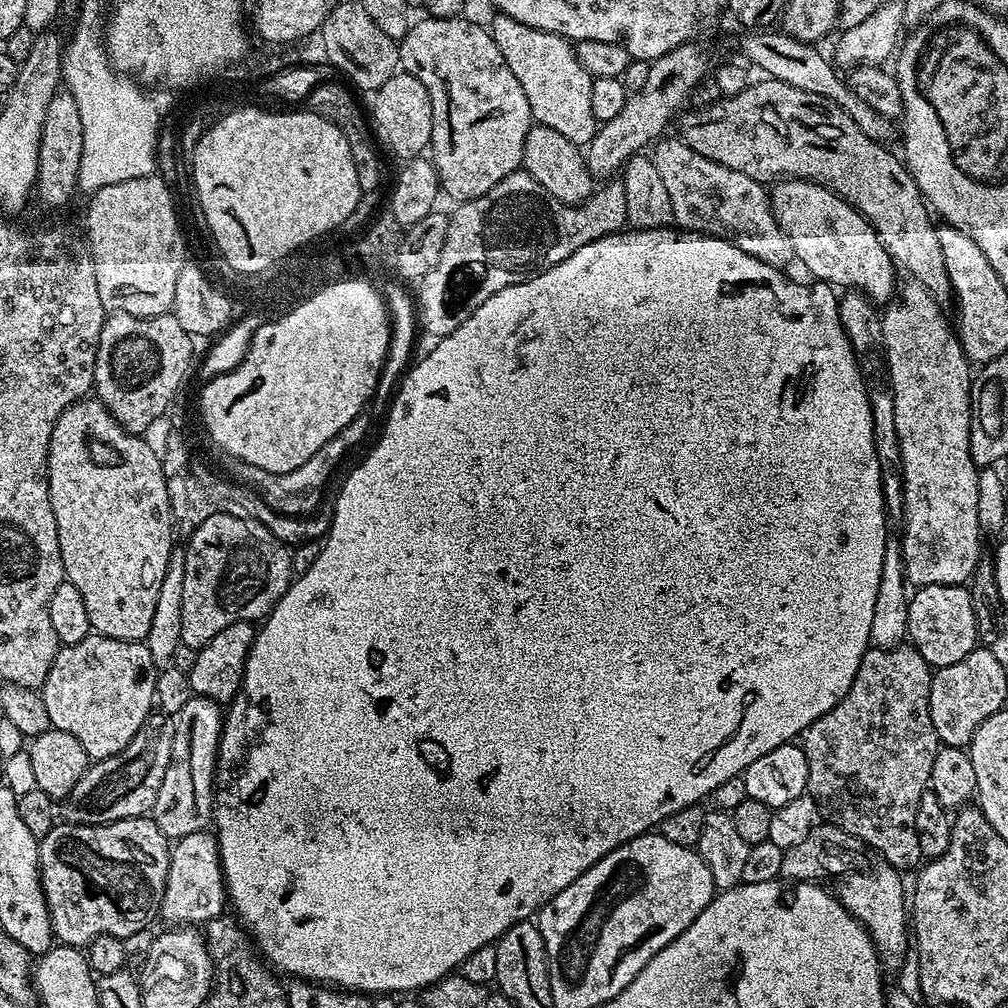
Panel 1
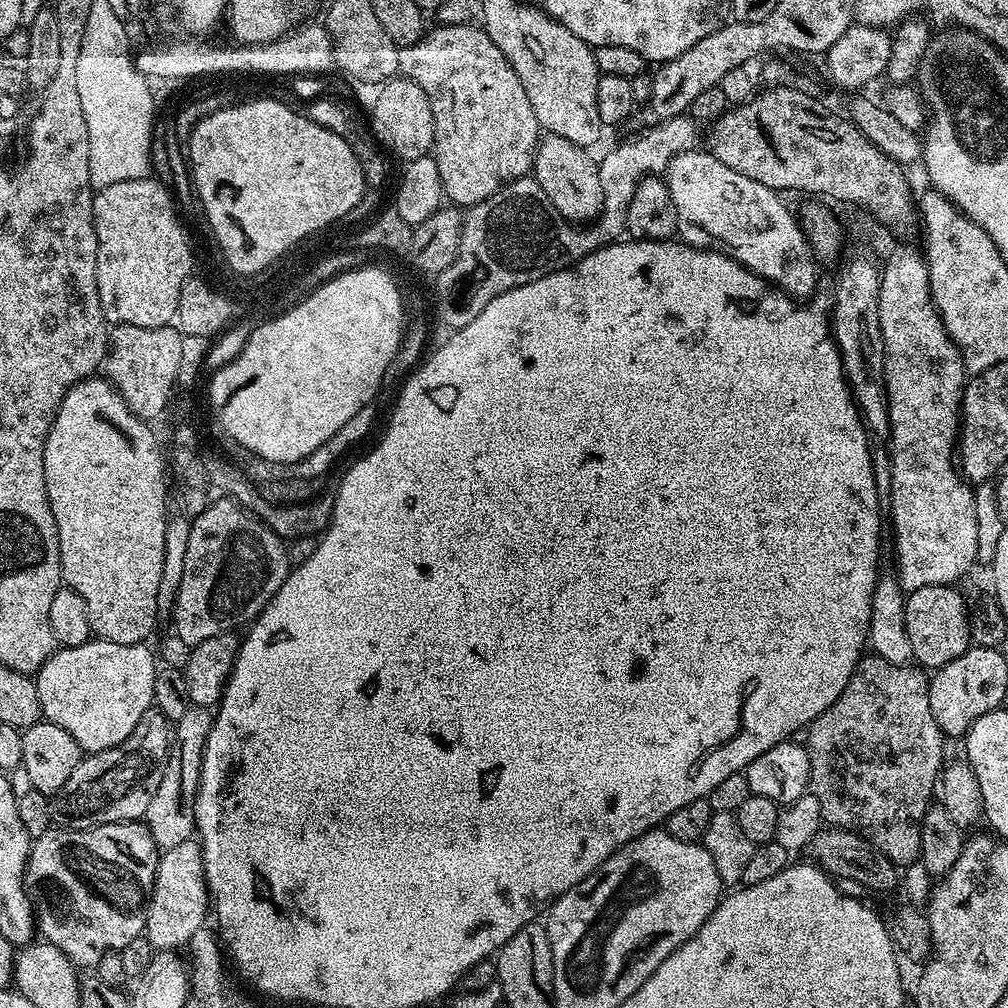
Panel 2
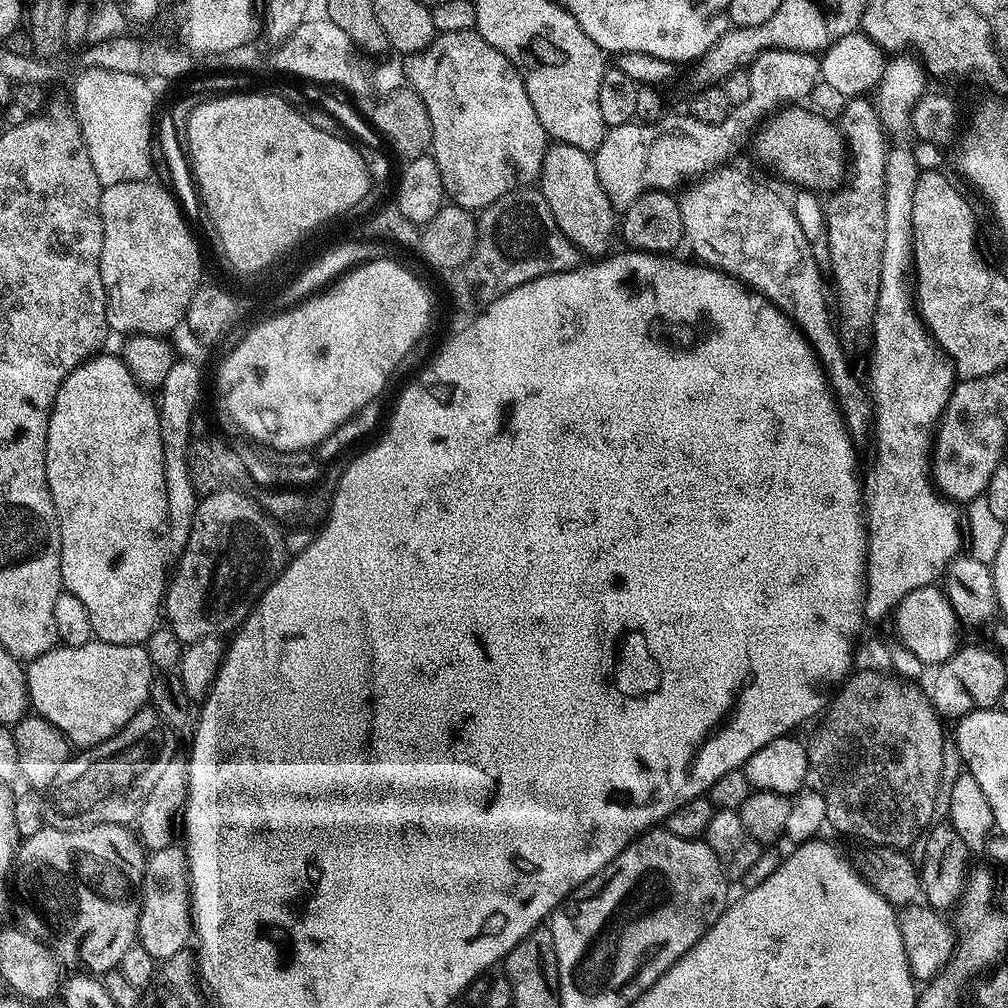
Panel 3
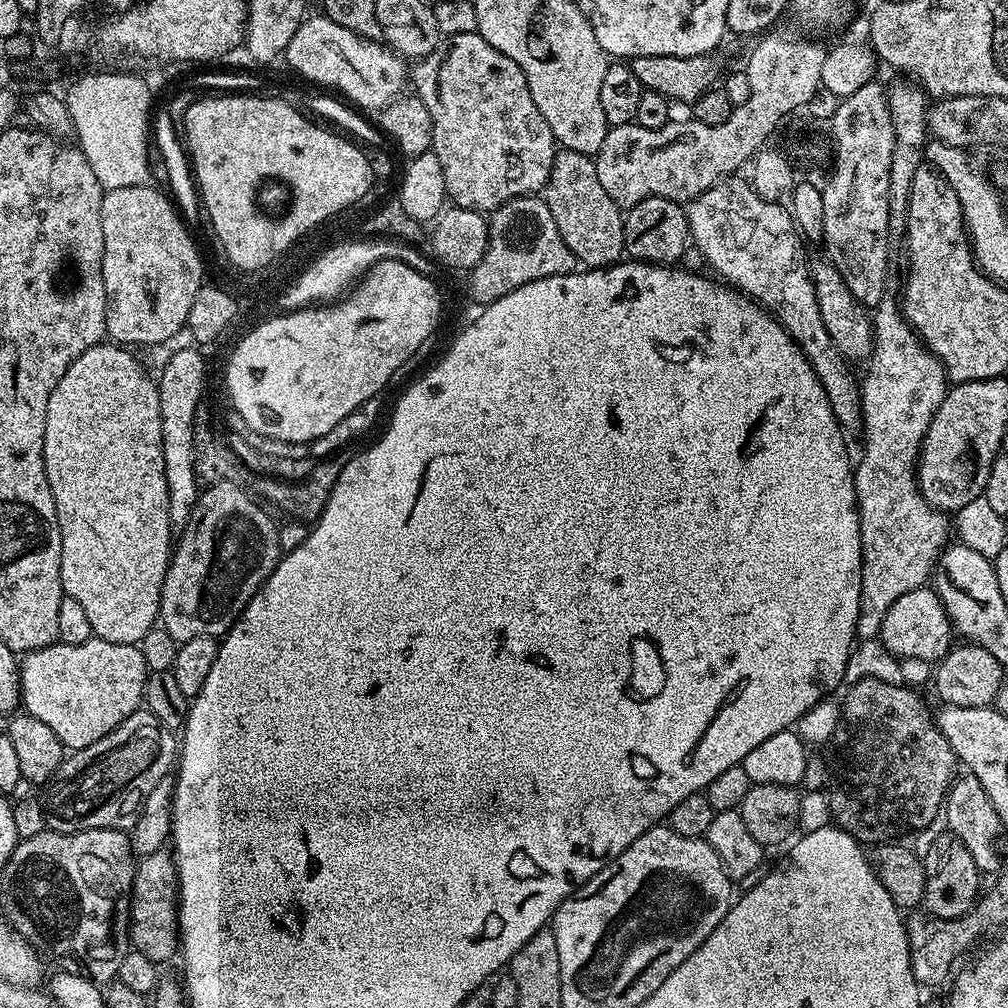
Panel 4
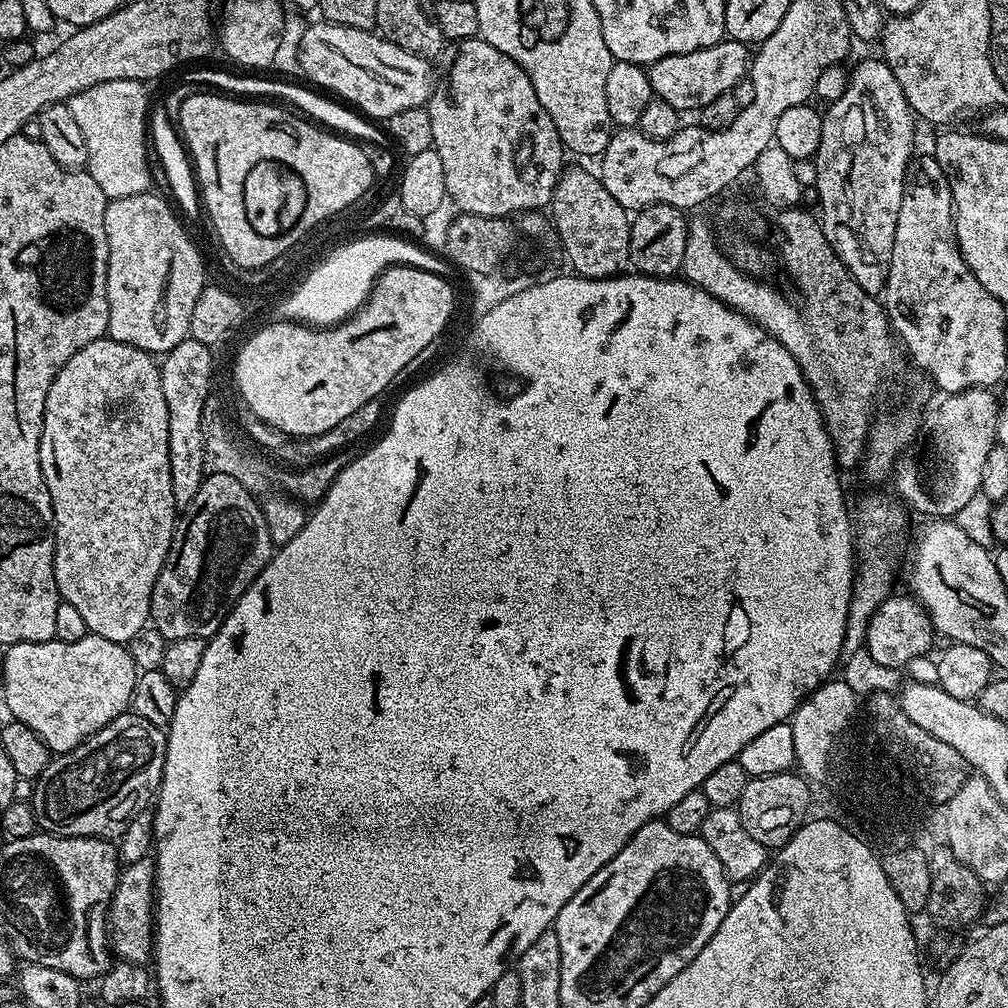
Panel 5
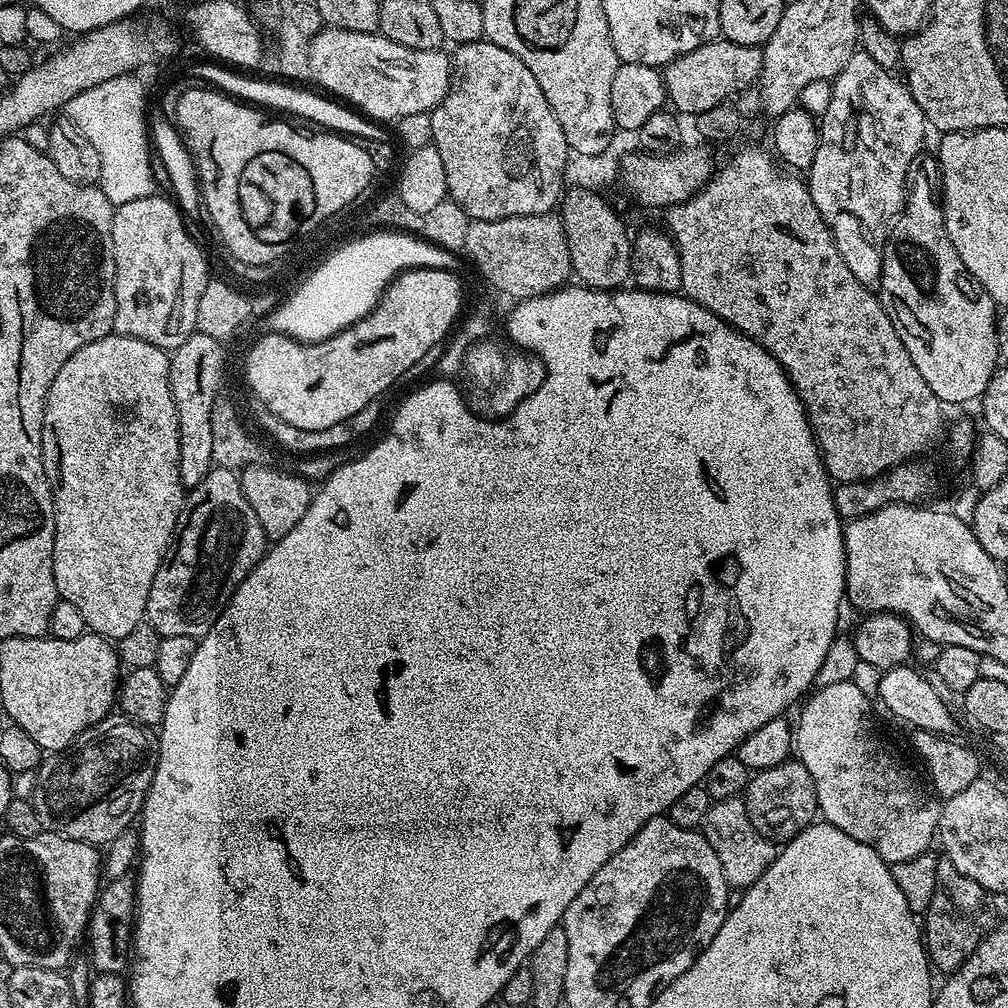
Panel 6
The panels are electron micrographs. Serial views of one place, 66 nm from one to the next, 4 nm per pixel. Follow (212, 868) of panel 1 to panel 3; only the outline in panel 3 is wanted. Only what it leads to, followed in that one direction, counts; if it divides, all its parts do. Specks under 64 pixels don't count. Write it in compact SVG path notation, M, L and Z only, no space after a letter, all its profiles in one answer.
M173 842L148 856L144 886L140 894L140 917L136 935L156 962L168 960L186 947L193 935L192 894L188 879L188 857L179 843Z

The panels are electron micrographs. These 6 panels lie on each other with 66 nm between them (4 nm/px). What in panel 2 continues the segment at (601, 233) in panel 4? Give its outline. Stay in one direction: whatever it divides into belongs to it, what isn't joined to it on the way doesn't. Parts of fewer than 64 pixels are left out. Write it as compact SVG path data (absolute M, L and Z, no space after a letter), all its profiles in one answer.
M544 134L532 157L531 175L538 186L542 186L546 198L550 198L560 215L569 222L591 222L600 214L604 176L592 154L587 148L566 142L566 138Z

